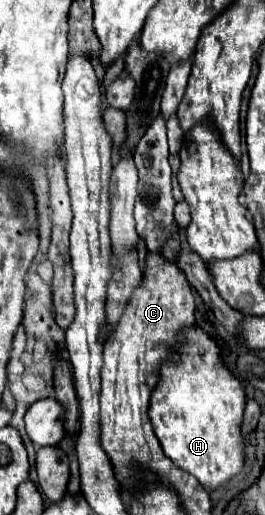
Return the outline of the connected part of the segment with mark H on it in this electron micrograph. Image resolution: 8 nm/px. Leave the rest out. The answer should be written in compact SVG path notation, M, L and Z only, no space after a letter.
M186 328L184 332L184 346L182 356L178 362L170 362L162 366L160 370L160 382L152 390L150 400L150 420L154 426L154 432L162 444L164 454L184 472L192 474L208 492L218 488L220 484L232 480L238 476L244 468L244 436L242 436L242 414L244 414L244 388L238 380L232 378L232 374L224 368L220 360L218 346L214 340L204 334L200 328Z

